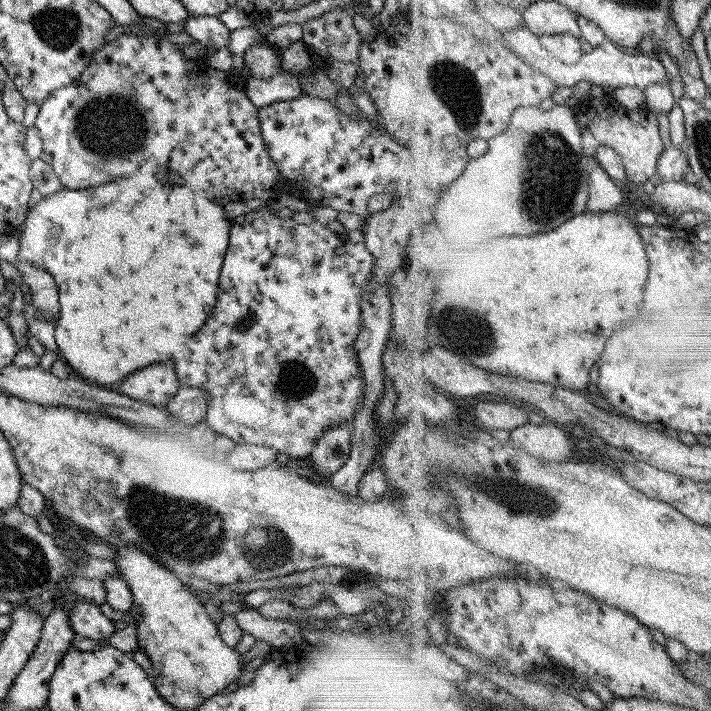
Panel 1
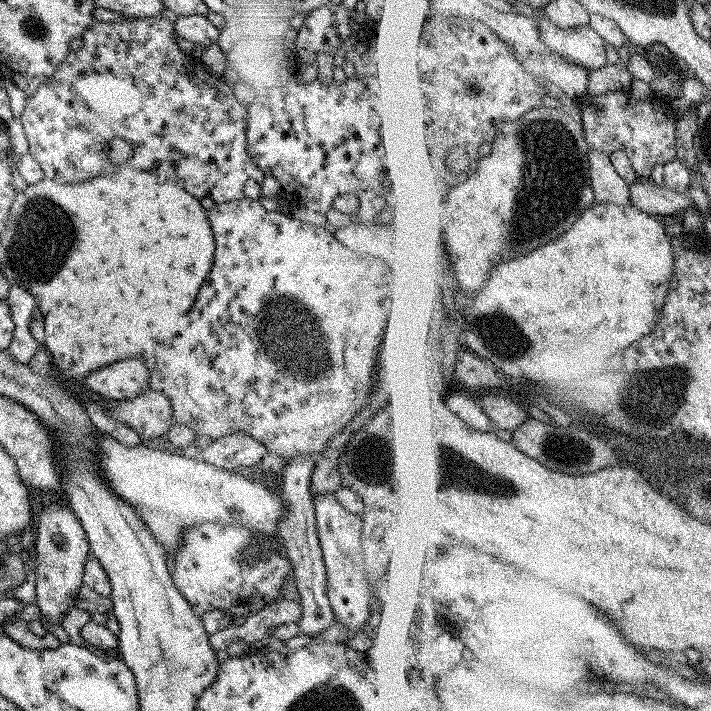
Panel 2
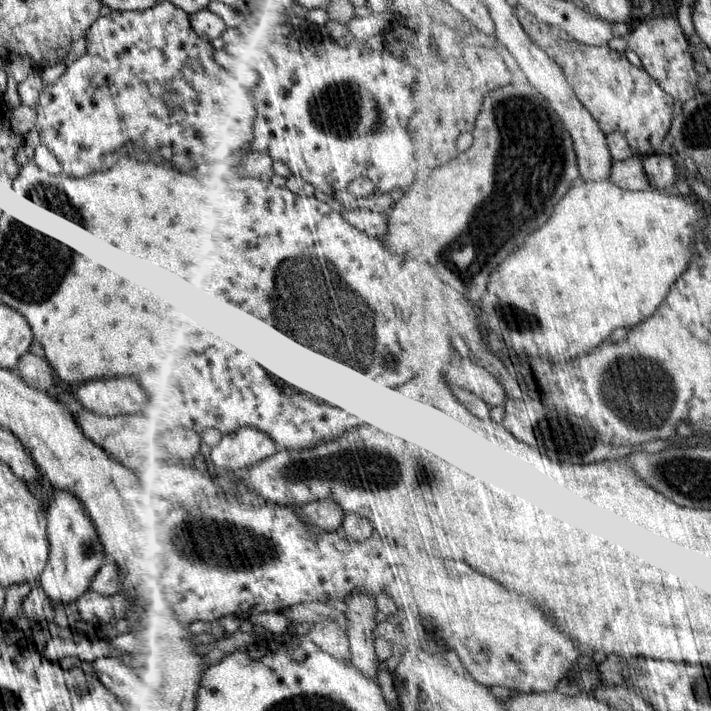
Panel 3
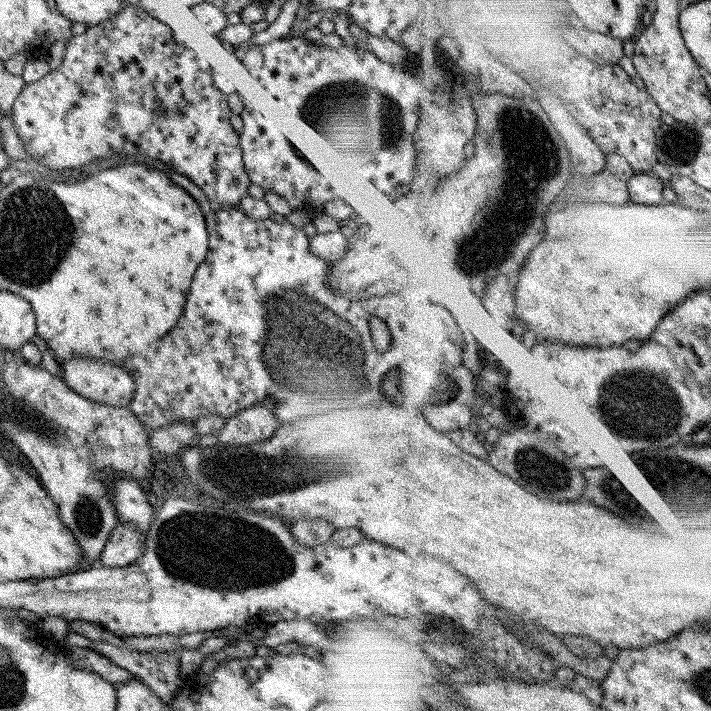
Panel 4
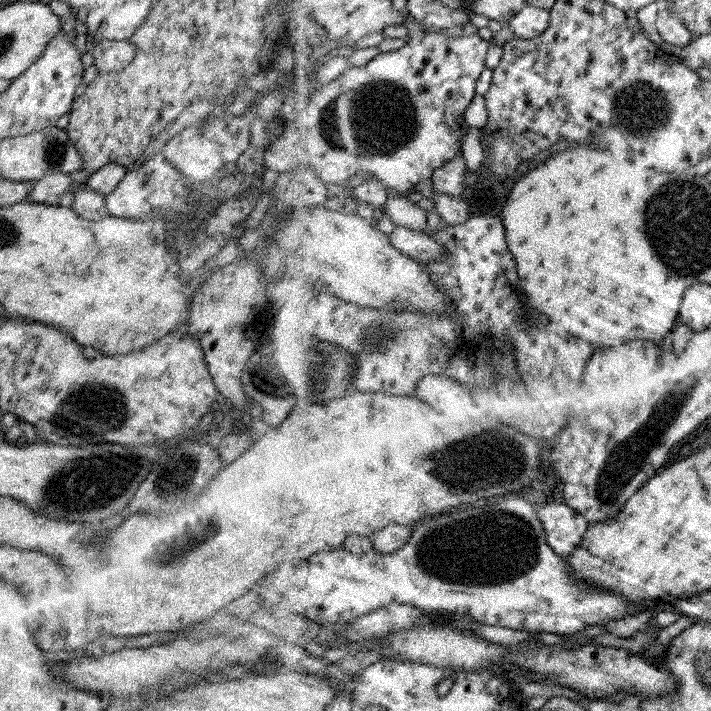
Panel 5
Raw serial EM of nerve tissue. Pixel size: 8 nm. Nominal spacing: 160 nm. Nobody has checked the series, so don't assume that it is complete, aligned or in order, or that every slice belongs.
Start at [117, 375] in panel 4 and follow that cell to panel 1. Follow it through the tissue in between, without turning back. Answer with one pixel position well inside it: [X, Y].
[154, 386]

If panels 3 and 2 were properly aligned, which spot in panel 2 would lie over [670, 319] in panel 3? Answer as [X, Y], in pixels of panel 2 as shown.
[677, 338]

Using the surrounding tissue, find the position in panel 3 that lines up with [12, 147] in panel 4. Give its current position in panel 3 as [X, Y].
[24, 136]

